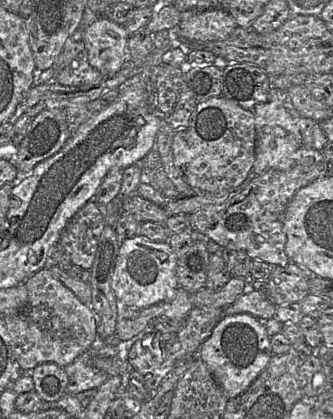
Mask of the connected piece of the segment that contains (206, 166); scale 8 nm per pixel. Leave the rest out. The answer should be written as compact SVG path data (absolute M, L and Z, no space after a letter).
M217 96L198 103L188 125L175 131L172 141L174 165L191 188L220 193L239 186L252 172L255 159L256 128L253 110L246 110L233 100Z

